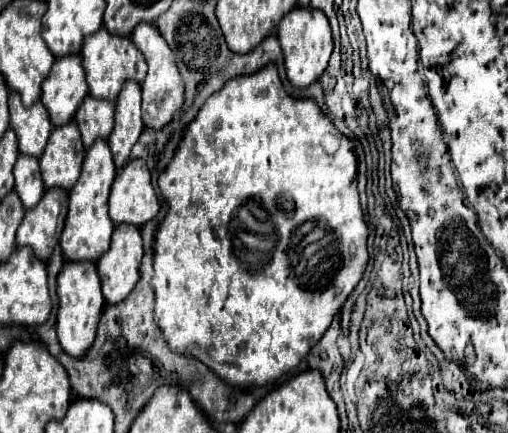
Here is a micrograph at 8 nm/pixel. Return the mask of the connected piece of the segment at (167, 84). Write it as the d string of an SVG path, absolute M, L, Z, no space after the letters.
M137 24L137 28L131 32L131 40L133 44L141 50L141 54L147 60L147 76L141 82L141 90L143 90L143 122L147 128L163 128L173 114L181 108L183 104L183 80L179 76L179 70L175 66L175 58L171 48L167 46L167 42L163 40L163 36L157 32L157 28L153 24Z

